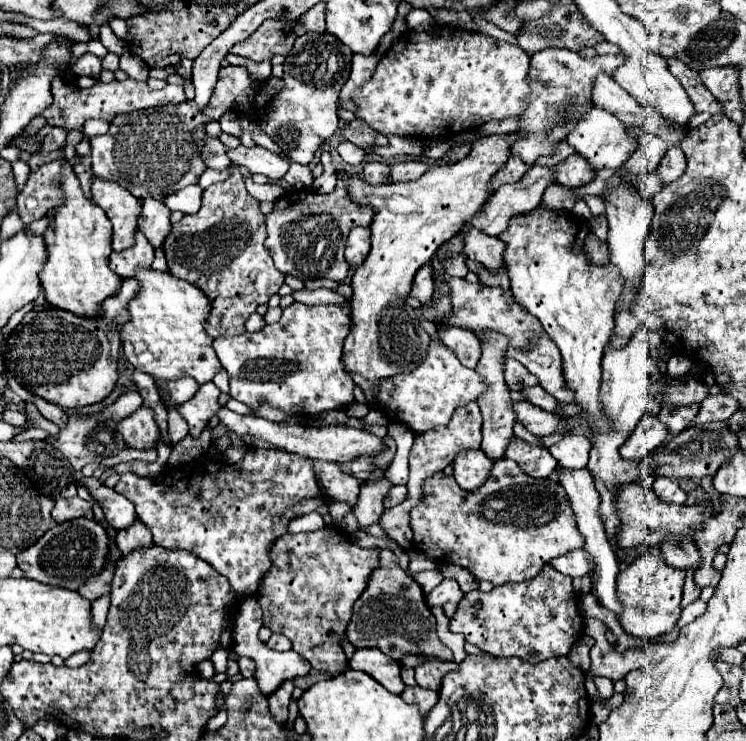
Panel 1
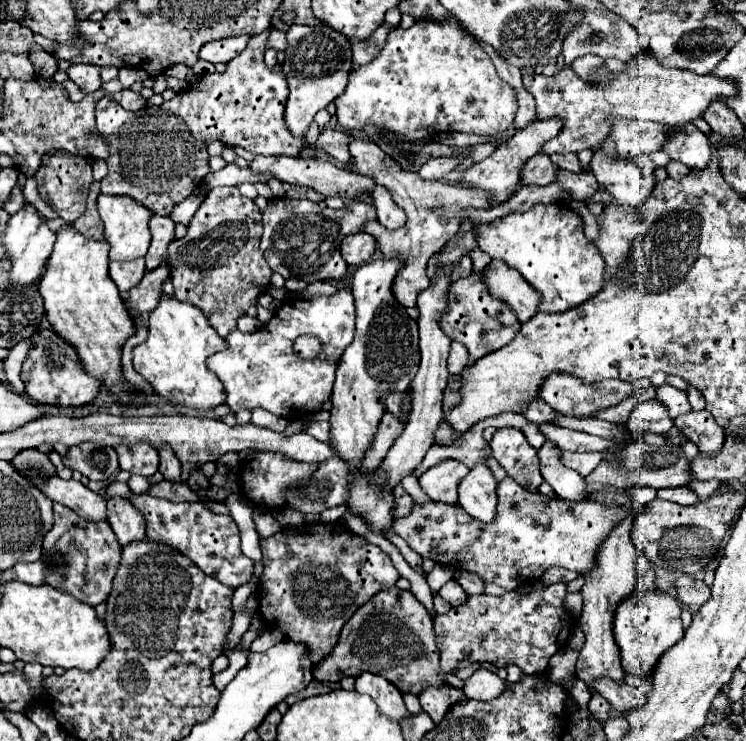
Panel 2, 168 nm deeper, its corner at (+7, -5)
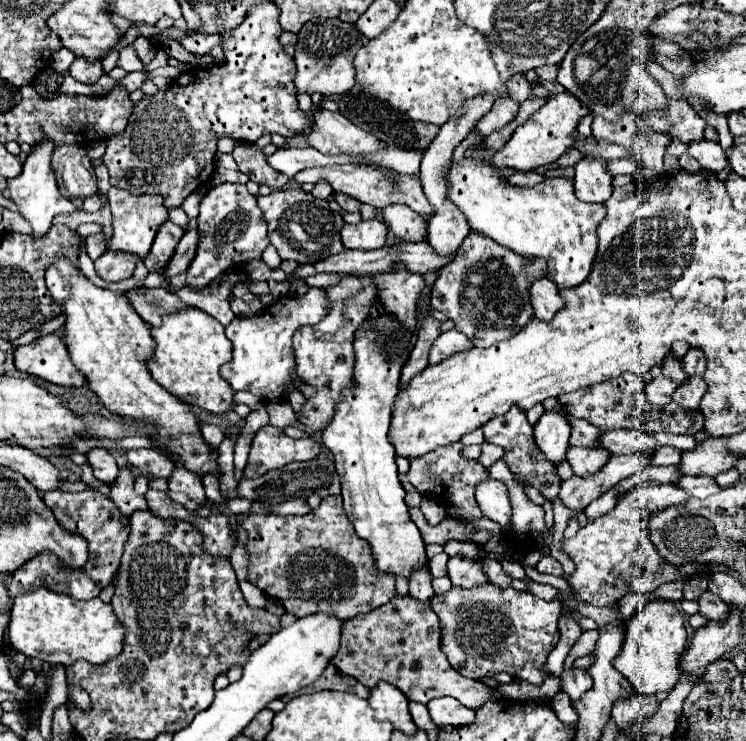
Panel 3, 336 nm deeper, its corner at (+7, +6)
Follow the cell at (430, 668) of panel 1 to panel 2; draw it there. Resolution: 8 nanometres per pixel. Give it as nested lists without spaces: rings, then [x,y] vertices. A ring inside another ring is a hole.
[[[440,687],[440,689],[428,689],[424,691],[424,695],[420,697],[420,705],[422,709],[430,715],[430,719],[438,725],[444,715],[448,713],[448,709],[460,701],[464,701],[464,693],[458,687]]]

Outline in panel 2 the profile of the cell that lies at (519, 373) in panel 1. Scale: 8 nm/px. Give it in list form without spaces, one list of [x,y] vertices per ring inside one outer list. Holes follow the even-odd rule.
[[[536,399],[532,405],[530,405],[530,411],[526,411],[524,413],[524,417],[528,419],[528,421],[532,421],[532,423],[550,423],[550,425],[556,425],[554,423],[554,409],[546,403],[546,401],[542,401],[542,399]]]

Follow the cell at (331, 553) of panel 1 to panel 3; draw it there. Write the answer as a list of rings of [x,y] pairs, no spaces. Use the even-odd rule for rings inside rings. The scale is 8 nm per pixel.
[[[328,496],[322,504],[304,516],[272,516],[260,502],[254,502],[250,508],[250,518],[244,520],[244,528],[248,532],[248,582],[258,586],[266,596],[280,602],[286,612],[296,618],[304,618],[310,614],[328,614],[338,620],[350,620],[360,612],[370,612],[386,604],[394,594],[394,576],[388,572],[380,572],[376,568],[376,560],[372,556],[370,544],[358,538],[352,522],[348,520],[340,496]]]

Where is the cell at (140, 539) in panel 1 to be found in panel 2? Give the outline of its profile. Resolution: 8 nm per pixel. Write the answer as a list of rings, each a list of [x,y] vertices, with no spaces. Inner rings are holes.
[[[124,497],[108,499],[106,509],[108,509],[106,519],[112,525],[116,537],[122,545],[126,545],[130,541],[140,541],[146,537],[144,517],[140,511],[136,511],[136,507],[128,499],[124,499]]]

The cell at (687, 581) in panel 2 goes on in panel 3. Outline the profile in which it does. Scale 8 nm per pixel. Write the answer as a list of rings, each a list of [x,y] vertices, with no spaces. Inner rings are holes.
[[[704,590],[698,598],[700,614],[704,614],[708,620],[724,620],[726,618],[726,604],[720,600],[718,594],[712,594],[710,590]]]

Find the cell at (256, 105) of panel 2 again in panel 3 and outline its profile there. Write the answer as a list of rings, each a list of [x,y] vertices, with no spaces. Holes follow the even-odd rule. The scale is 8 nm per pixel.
[[[264,2],[256,8],[250,8],[246,20],[240,26],[222,34],[222,64],[214,64],[210,68],[192,68],[190,72],[180,74],[174,80],[174,86],[168,86],[156,96],[144,96],[134,106],[126,130],[106,142],[106,154],[102,156],[102,162],[110,170],[112,186],[128,190],[130,194],[160,194],[164,198],[164,206],[174,208],[210,178],[210,172],[214,170],[217,141],[222,136],[254,144],[262,134],[282,134],[290,138],[310,132],[312,122],[298,108],[298,100],[294,94],[294,58],[284,54],[282,44],[278,42],[278,36],[282,34],[278,14],[280,10],[274,6],[274,2]]]

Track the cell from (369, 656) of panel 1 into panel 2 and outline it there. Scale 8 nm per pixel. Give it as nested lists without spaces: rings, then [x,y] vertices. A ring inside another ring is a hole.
[[[364,673],[360,675],[360,679],[356,679],[356,691],[370,695],[376,701],[378,711],[388,719],[394,719],[400,723],[410,715],[406,711],[400,691],[396,691],[396,687],[392,687],[392,683],[388,683],[384,677]]]

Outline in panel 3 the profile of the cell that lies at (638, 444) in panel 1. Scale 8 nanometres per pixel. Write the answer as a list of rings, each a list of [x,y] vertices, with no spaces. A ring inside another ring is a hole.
[[[658,376],[654,380],[650,380],[646,384],[646,396],[648,396],[648,402],[654,404],[654,406],[664,406],[668,402],[672,402],[672,392],[674,392],[674,384],[672,380],[668,380],[666,376]]]

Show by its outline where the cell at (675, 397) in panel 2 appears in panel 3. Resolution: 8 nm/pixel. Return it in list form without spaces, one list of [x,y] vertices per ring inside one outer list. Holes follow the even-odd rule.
[[[670,354],[668,360],[662,364],[662,374],[668,376],[676,386],[678,386],[678,384],[684,384],[684,380],[688,380],[688,376],[686,376],[684,370],[682,370],[682,362],[674,360],[672,354]]]

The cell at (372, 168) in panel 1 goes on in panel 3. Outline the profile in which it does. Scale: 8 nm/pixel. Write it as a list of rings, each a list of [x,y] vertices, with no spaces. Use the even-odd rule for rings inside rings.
[[[388,204],[388,208],[384,208],[380,212],[382,212],[382,220],[396,236],[402,236],[402,238],[414,240],[414,242],[426,240],[428,224],[420,214],[412,212],[412,208],[404,206],[404,204]]]

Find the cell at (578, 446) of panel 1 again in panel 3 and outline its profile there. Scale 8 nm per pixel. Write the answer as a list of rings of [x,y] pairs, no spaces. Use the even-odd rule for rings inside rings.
[[[578,446],[570,448],[568,456],[566,456],[566,460],[572,466],[576,476],[590,476],[590,474],[598,472],[606,464],[608,458],[610,458],[610,454],[602,448],[578,448]]]

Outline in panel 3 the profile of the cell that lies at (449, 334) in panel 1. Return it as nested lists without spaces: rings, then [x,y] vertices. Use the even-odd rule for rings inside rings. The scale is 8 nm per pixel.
[[[456,328],[454,330],[448,330],[448,332],[442,332],[438,336],[438,340],[432,344],[432,350],[430,350],[430,364],[440,364],[442,360],[454,356],[456,352],[464,352],[464,350],[470,350],[474,344],[464,336],[460,334]]]

